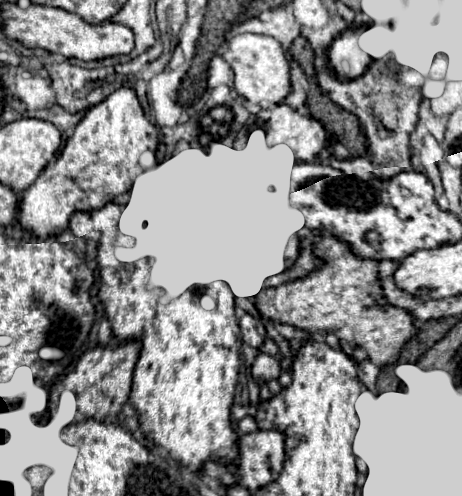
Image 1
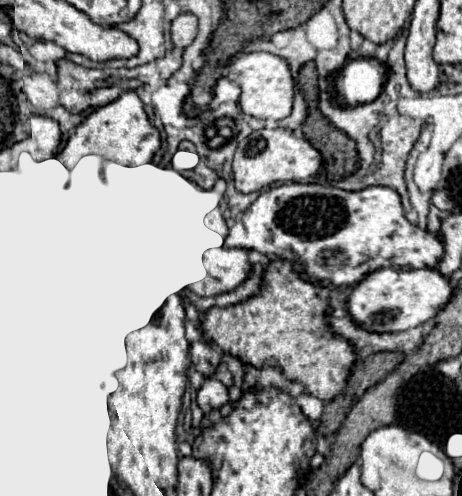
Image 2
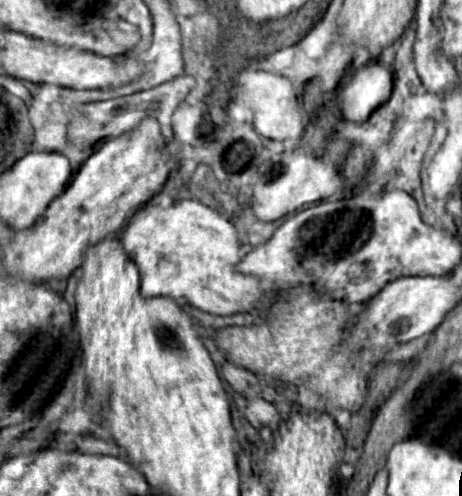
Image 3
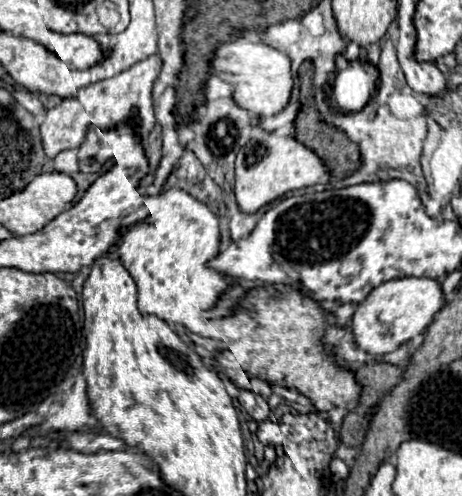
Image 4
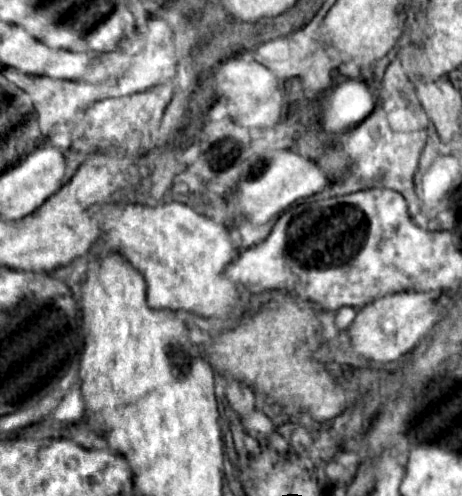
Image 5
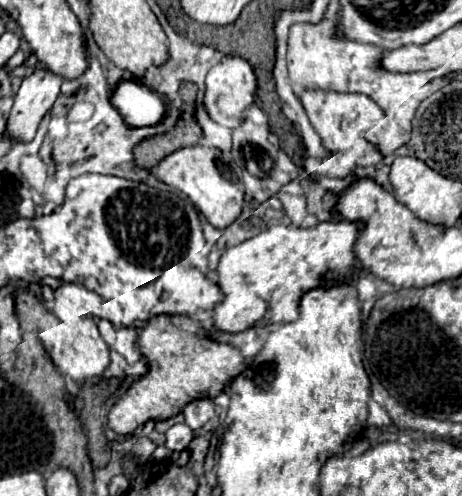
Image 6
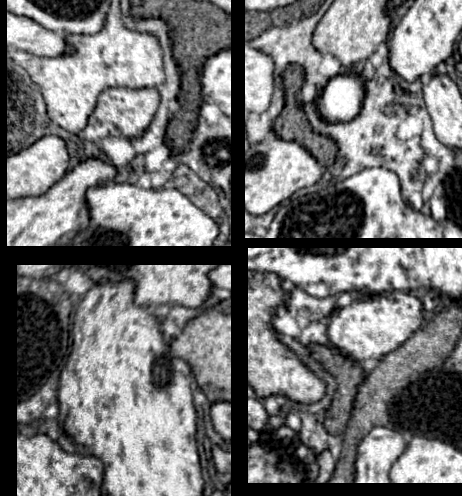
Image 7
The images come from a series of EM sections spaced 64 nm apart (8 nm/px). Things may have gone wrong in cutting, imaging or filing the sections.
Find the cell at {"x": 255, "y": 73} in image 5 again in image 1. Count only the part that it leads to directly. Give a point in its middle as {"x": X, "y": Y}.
{"x": 262, "y": 74}

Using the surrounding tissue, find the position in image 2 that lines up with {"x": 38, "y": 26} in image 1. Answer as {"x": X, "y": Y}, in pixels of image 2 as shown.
{"x": 47, "y": 17}

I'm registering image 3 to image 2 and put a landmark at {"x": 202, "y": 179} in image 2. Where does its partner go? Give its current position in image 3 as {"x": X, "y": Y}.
{"x": 220, "y": 203}

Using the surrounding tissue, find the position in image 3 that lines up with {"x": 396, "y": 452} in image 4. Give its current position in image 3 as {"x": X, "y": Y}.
{"x": 390, "y": 456}

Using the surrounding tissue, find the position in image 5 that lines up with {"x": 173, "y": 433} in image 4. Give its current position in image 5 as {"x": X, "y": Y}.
{"x": 148, "y": 434}

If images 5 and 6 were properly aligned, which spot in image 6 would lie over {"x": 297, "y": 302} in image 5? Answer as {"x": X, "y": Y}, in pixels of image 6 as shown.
{"x": 147, "y": 322}

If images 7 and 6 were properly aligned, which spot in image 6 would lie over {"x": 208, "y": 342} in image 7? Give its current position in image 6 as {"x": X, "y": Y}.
{"x": 217, "y": 361}

